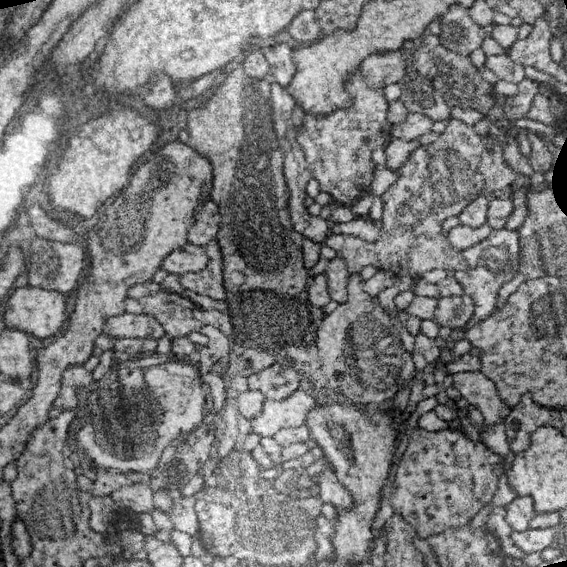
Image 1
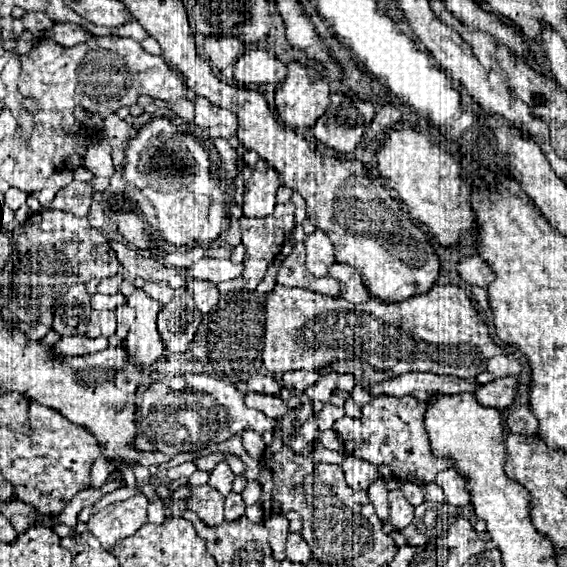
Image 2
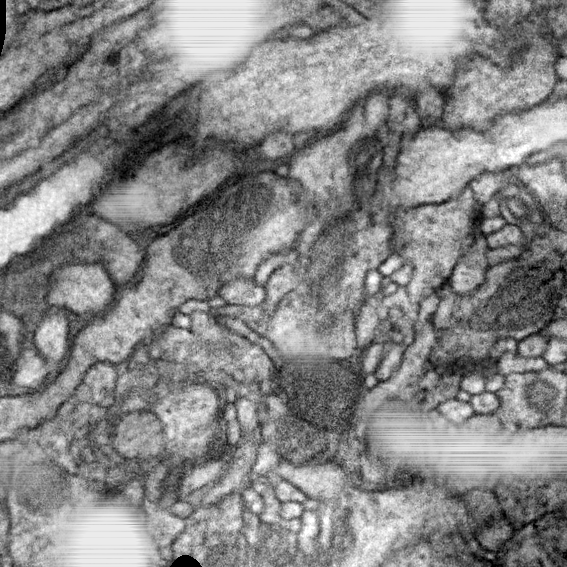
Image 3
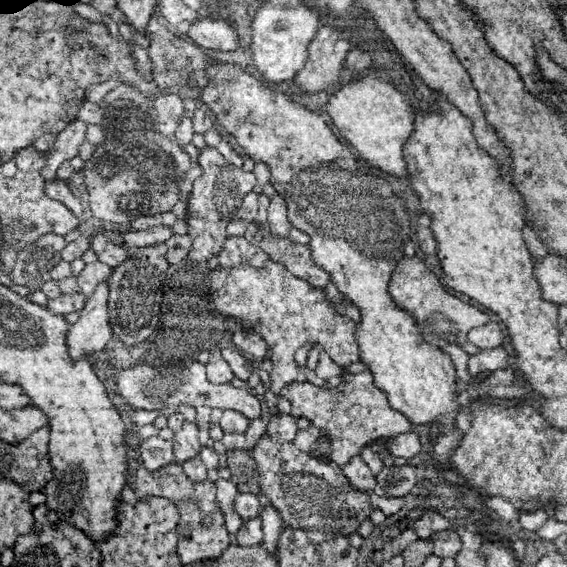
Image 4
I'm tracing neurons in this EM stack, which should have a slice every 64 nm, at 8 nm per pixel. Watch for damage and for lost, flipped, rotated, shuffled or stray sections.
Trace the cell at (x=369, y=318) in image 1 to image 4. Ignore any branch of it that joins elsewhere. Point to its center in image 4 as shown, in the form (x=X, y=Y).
(x=152, y=389)

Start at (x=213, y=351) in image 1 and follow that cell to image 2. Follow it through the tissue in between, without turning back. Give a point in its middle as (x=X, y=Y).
(x=217, y=272)

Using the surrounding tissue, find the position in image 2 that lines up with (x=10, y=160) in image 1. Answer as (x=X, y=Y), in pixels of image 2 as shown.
(x=453, y=106)

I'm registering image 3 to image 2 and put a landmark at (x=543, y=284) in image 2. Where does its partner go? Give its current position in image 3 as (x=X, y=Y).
(x=297, y=72)

